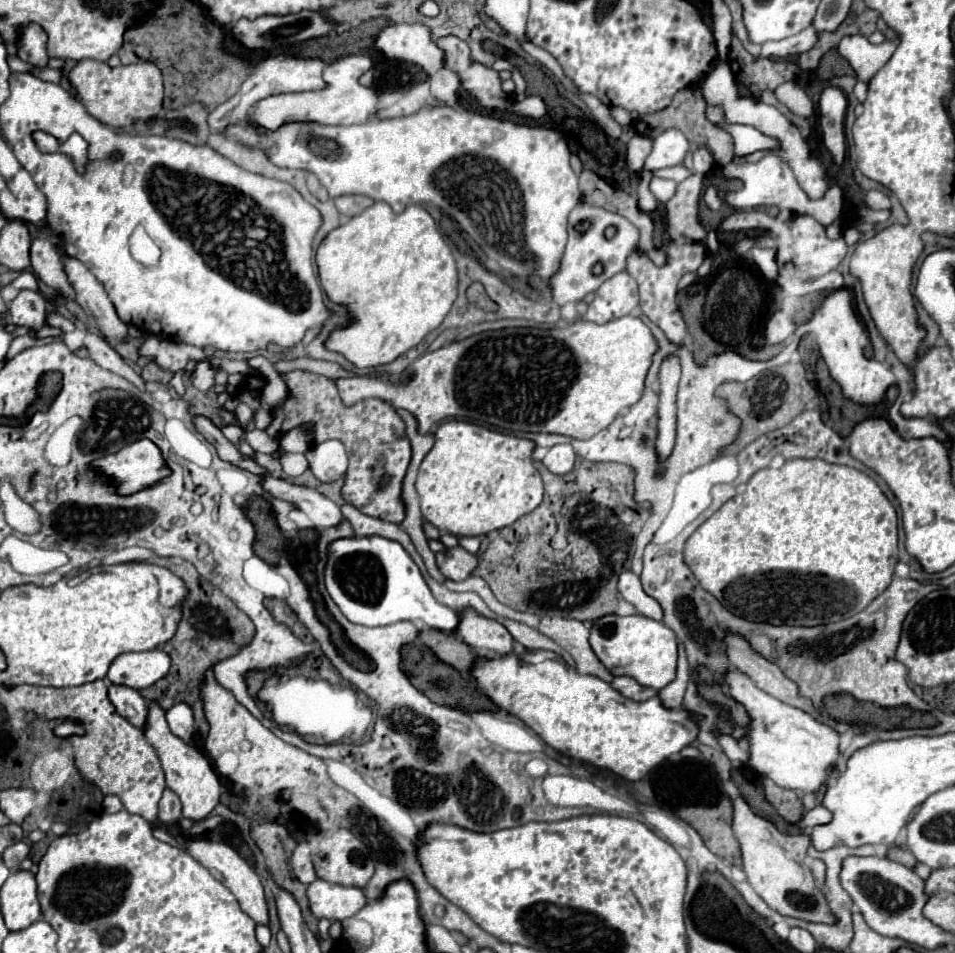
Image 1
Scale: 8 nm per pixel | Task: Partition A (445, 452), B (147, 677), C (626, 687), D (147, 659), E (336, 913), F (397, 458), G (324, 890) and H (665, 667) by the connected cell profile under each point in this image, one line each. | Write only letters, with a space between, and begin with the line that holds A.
A
B D
C
E G
F
H

